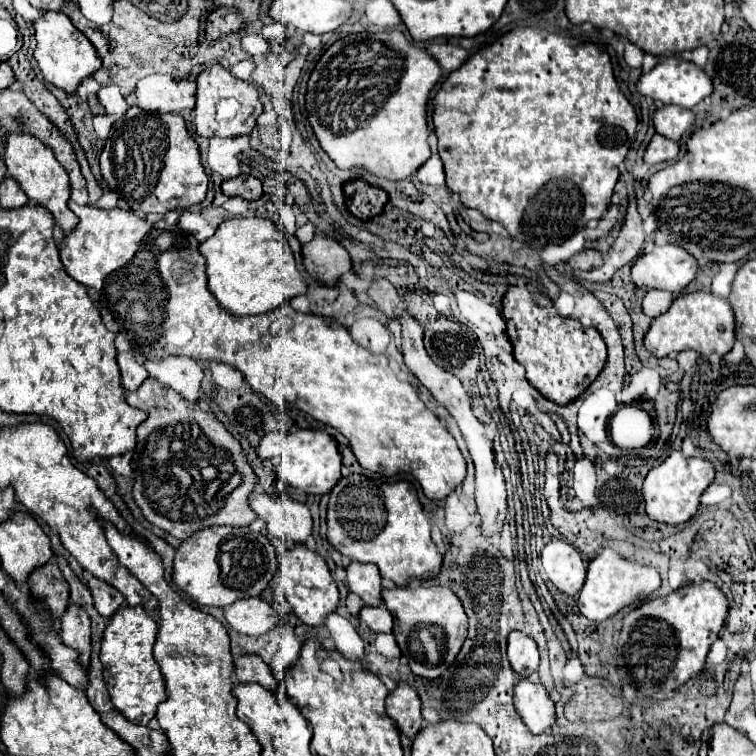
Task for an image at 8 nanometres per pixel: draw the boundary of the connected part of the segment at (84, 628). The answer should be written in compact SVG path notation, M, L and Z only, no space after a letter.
M74 603L68 605L68 611L60 619L60 639L66 647L76 649L78 663L90 669L90 617Z

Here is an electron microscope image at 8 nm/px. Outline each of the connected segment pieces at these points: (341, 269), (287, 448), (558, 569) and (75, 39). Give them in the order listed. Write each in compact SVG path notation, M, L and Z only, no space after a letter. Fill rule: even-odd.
M316 231L314 239L302 245L302 259L308 273L314 273L328 285L334 285L338 277L352 267L348 251L334 237L322 231Z
M300 429L293 433L274 431L274 433L264 435L264 439L260 441L260 447L256 451L258 451L258 455L262 459L274 459L282 451L280 461L275 466L277 480L294 487L294 489L300 489L304 493L324 495L340 479L342 457L340 457L338 445L336 445L336 441L330 435L326 435L326 433L322 433L320 430ZM306 477L308 477L308 481L306 481Z
M552 539L540 555L548 579L566 595L576 595L586 579L586 563L580 553L564 539Z
M46 11L36 23L36 49L34 49L34 59L38 61L38 67L48 83L54 87L62 89L66 95L74 95L80 83L86 77L92 77L100 67L102 59L98 57L94 45L72 25L72 21L62 15L62 13L52 13Z

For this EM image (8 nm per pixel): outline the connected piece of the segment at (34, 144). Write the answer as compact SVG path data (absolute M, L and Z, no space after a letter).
M12 133L6 139L4 163L8 167L8 175L18 181L18 185L22 187L22 191L28 195L30 203L38 203L38 205L50 209L54 213L56 223L62 229L62 233L66 233L66 235L72 233L74 227L76 227L76 223L78 223L78 219L68 209L68 201L70 201L70 179L68 179L68 173L64 171L64 167L56 161L52 149L48 149L46 145L42 145L36 137Z

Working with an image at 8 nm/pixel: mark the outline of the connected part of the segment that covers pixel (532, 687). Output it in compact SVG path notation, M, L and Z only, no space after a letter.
M522 677L514 689L514 705L532 733L542 733L554 723L554 701L542 685Z

